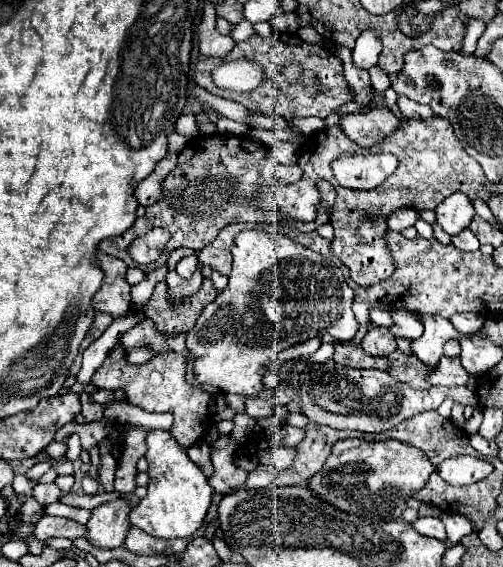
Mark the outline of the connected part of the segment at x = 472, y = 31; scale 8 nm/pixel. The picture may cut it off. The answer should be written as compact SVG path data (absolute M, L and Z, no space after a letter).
M469 18L467 26L465 26L465 36L463 36L463 52L471 54L477 48L479 38L485 32L485 22L479 18Z

